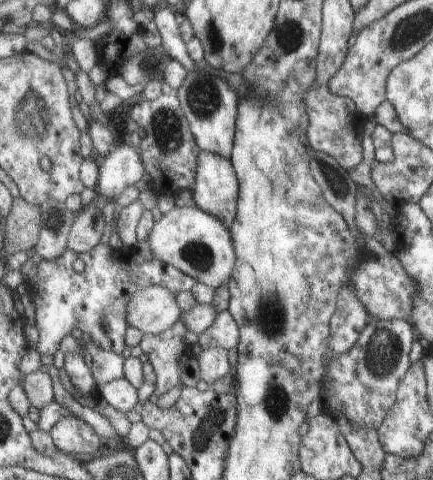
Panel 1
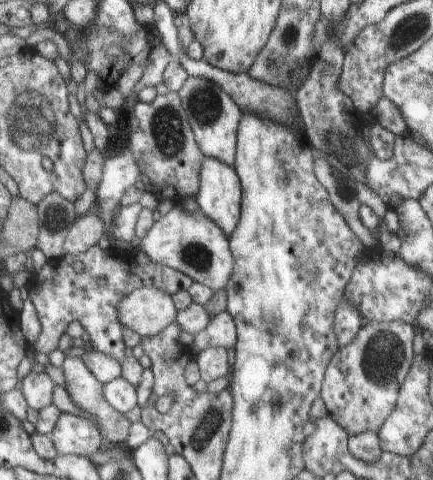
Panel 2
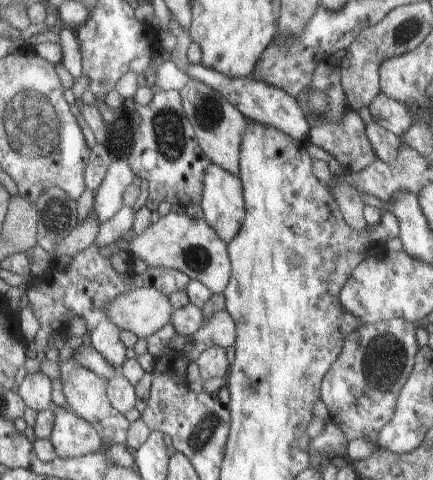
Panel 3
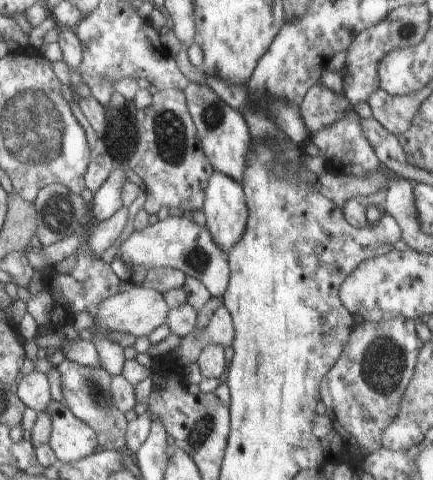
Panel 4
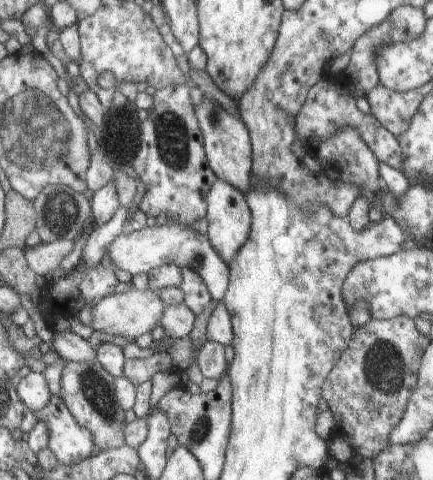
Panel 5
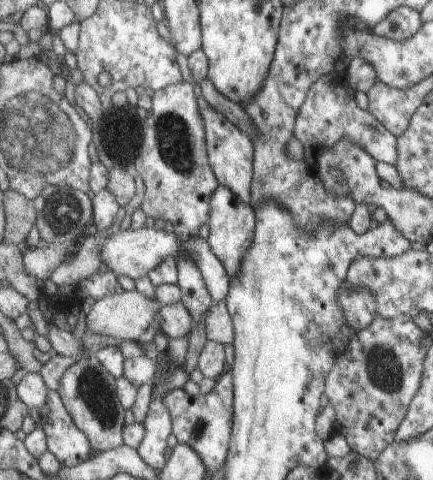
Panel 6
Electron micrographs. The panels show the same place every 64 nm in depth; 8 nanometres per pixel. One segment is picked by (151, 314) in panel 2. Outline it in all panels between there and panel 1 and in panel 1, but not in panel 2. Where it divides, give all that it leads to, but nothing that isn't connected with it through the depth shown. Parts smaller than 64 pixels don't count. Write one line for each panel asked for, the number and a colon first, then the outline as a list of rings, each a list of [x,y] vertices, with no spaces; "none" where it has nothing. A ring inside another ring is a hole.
1: [[[147,286],[127,302],[127,324],[133,328],[139,328],[143,334],[161,334],[167,328],[171,328],[175,322],[179,322],[183,316],[183,310],[177,304],[177,294],[163,288],[163,286]]]

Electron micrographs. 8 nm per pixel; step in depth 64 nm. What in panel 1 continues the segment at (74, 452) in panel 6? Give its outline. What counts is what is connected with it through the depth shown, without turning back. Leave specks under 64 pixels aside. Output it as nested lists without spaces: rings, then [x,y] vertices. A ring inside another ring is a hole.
[[[63,418],[59,420],[51,430],[49,436],[57,450],[61,452],[79,452],[79,454],[93,454],[97,452],[99,444],[105,440],[99,438],[89,424],[85,424],[81,418]]]

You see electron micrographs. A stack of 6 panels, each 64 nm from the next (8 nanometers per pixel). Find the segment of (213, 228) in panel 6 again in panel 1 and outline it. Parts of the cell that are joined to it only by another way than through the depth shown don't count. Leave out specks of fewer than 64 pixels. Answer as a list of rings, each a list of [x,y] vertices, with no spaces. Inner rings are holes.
[[[201,150],[197,154],[195,184],[191,192],[197,208],[219,216],[227,228],[231,228],[239,196],[239,184],[231,158]]]

